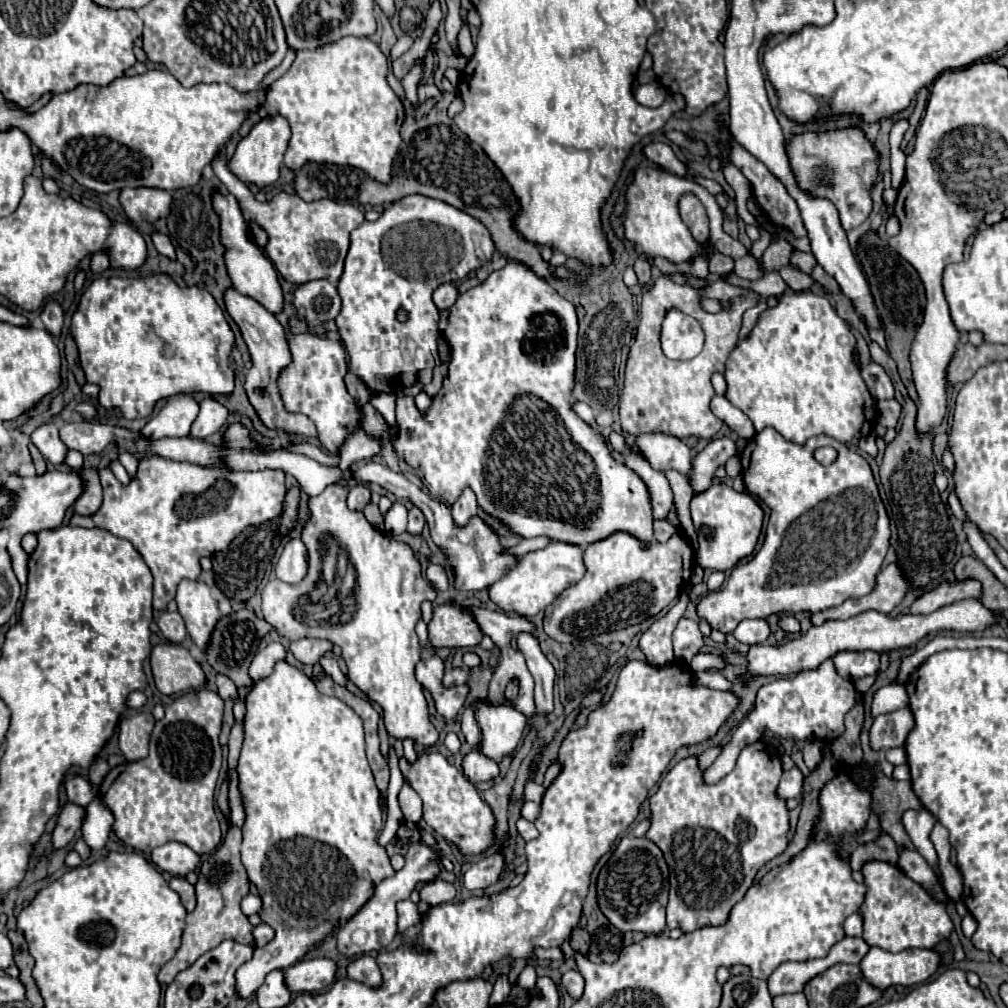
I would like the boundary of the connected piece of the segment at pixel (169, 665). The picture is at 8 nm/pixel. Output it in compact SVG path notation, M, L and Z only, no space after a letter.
M156 645L150 653L150 665L154 673L154 683L164 695L198 689L206 683L202 667L182 645Z

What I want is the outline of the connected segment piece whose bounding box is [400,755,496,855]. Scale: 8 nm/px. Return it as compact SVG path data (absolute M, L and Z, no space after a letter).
M422 755L414 765L400 759L404 779L424 801L424 821L436 835L456 845L462 855L482 855L496 845L496 817L490 805L478 795L476 787L462 771L446 761L442 755Z

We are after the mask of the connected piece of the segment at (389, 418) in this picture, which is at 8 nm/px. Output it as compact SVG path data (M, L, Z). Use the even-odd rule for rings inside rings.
M380 393L380 395L376 395L376 397L370 399L370 403L384 417L384 421L386 421L388 427L396 425L396 419L394 419L394 401L396 401L396 397L392 393Z

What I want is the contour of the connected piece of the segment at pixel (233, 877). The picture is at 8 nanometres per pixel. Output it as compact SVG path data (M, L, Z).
M228 781L222 783L220 793L218 793L218 807L222 811L222 815L226 817L228 823L228 833L222 841L222 845L208 857L204 859L204 863L200 865L198 871L198 881L196 881L196 909L192 913L188 913L186 917L186 929L182 935L182 945L176 951L174 959L170 959L158 973L158 981L160 983L170 983L174 981L174 977L188 969L200 955L208 953L210 949L214 949L216 945L220 945L224 939L232 939L236 943L242 945L250 945L254 947L254 925L248 921L248 917L242 913L240 909L240 899L246 897L250 893L250 881L248 881L248 873L240 861L240 843L242 843L242 831L230 823L230 803L228 803Z

